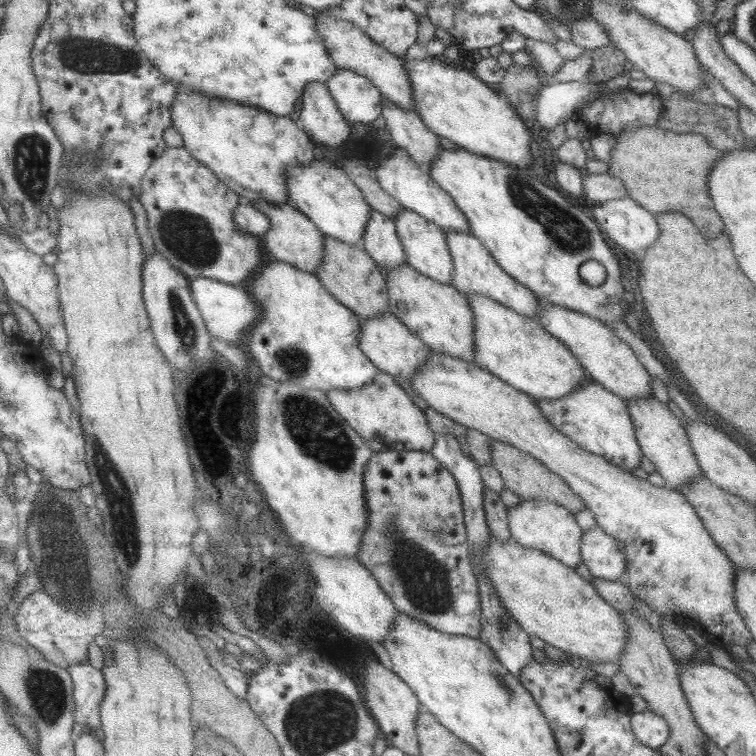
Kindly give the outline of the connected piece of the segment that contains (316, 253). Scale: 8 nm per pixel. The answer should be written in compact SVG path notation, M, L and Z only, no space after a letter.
M248 200L247 203L257 206L258 209L268 213L272 219L272 230L267 232L264 238L266 251L270 258L294 264L306 272L318 274L320 264L323 264L327 254L327 235L308 216L294 204L270 202L270 200Z

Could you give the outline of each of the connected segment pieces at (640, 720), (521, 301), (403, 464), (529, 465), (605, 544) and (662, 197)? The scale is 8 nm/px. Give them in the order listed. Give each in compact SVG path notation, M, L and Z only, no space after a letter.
M652 710L631 713L631 728L638 741L653 749L659 749L669 740L666 720Z
M448 232L447 242L450 246L451 256L455 259L455 278L451 284L454 285L461 293L476 294L476 296L488 296L500 304L512 308L514 312L528 318L536 319L538 316L539 298L524 284L514 280L491 256L486 246L471 232Z
M390 450L376 451L367 466L366 480L370 528L364 536L359 560L372 569L403 614L426 622L439 632L480 639L479 583L471 560L460 489L454 475L432 452Z
M492 439L492 464L501 474L505 487L517 494L521 500L550 500L573 513L586 508L586 503L572 491L562 477L554 474L532 455L511 444Z
M594 526L594 528L583 531L582 540L580 540L580 554L582 562L586 564L594 577L612 581L624 580L626 574L625 554L620 551L620 546L615 538L606 534L602 528Z
M656 126L627 128L620 135L616 135L616 138L618 141L610 155L608 174L624 182L624 187L628 189L628 196L631 199L655 214L666 212L685 214L706 238L716 238L720 232L724 232L724 223L710 197L708 182L709 174L716 167L716 160L726 155L726 151L722 152L713 148L704 134L679 134Z

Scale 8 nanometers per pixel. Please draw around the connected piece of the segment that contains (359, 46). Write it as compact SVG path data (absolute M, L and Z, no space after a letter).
M322 11L319 12L319 29L320 35L326 39L328 51L331 52L336 64L342 69L353 70L372 79L374 83L379 85L380 90L394 100L401 108L406 110L418 111L416 102L415 88L410 79L410 73L406 68L404 57L390 52L388 48L381 45L379 41L375 41L372 36L368 36L368 32L356 26L348 20L336 20L332 16L324 18Z

